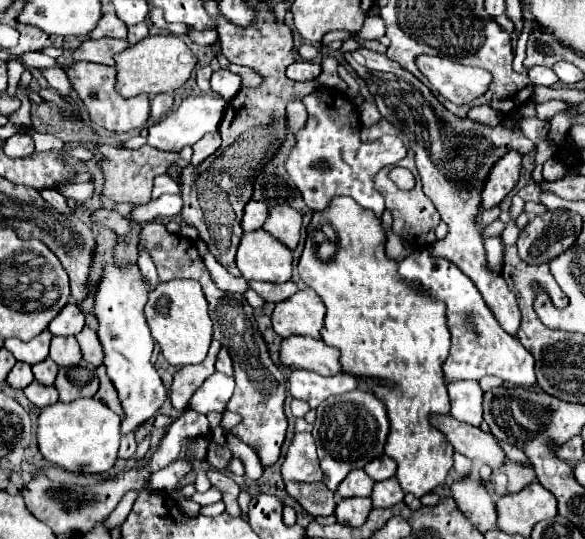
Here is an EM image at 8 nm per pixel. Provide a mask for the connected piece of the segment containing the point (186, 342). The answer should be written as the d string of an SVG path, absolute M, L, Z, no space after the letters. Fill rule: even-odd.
M171 280L161 282L151 294L145 306L145 318L151 328L153 340L159 344L163 358L171 366L187 366L199 364L207 356L211 336L213 336L213 322L207 312L207 300L201 292L201 286L195 280Z

